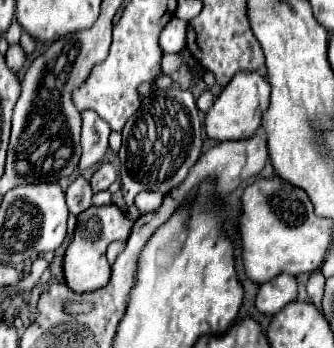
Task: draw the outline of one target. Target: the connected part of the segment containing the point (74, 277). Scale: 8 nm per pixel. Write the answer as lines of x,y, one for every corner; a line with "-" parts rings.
109,204
109,206
91,206
89,210
81,212
77,216
77,226
71,244
67,246
65,258
63,258
63,272
65,272
65,282
75,294
85,294
103,288
109,282
111,276
111,266
105,258
105,250
111,242
119,238
127,238
131,232
131,222
125,222
125,214

